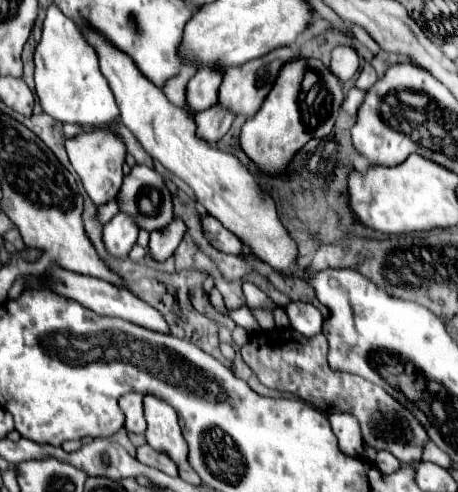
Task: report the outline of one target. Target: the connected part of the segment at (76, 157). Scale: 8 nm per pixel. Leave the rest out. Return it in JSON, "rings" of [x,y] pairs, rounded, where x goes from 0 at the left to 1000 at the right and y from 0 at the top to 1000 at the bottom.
{"rings":[[[240,262],[188,266],[188,270],[175,270],[157,283],[144,283],[144,307],[148,307],[148,319],[153,319],[162,348],[179,364],[188,392],[197,396],[197,404],[210,417],[236,413],[240,404],[253,400],[253,392],[262,388],[262,376],[266,376],[266,364],[271,364],[266,335],[271,335],[271,319],[275,319],[275,295],[262,274],[253,274]]]}

